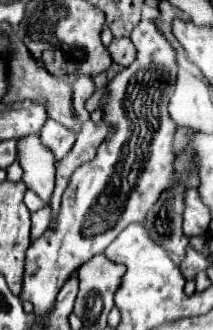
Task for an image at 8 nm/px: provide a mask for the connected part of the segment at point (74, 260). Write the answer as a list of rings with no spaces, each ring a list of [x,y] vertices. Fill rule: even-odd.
[[[140,20],[140,24],[130,34],[130,40],[138,50],[138,56],[134,64],[130,64],[128,68],[124,68],[120,74],[114,76],[114,80],[108,84],[110,96],[102,102],[104,120],[112,122],[116,126],[116,132],[106,138],[106,142],[98,148],[98,156],[92,162],[82,164],[72,174],[70,184],[62,196],[62,204],[54,226],[50,226],[40,238],[32,240],[26,252],[26,284],[20,292],[20,298],[30,300],[38,314],[54,306],[58,290],[80,268],[80,264],[90,260],[94,254],[100,254],[102,248],[108,248],[108,244],[128,224],[144,222],[148,210],[154,206],[162,190],[166,190],[172,184],[172,170],[174,170],[172,140],[174,140],[176,126],[168,116],[168,100],[176,84],[176,70],[178,70],[176,52],[160,34],[154,20]]]

